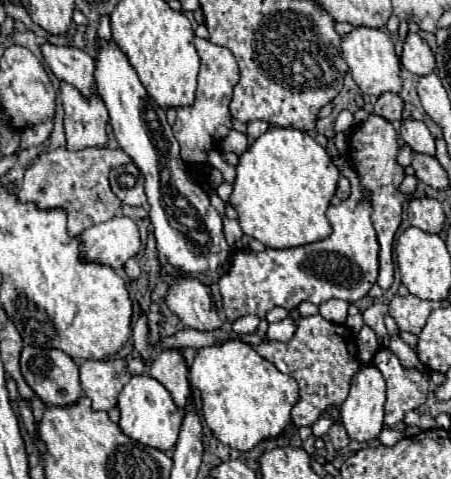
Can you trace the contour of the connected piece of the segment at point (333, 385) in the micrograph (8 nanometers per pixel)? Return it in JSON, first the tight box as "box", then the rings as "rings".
{"box":[256,309,358,427],"rings":[[[296,309],[290,311],[298,331],[286,343],[270,341],[256,347],[256,351],[274,363],[282,373],[294,377],[299,386],[300,403],[292,409],[292,421],[296,427],[312,425],[328,405],[342,405],[348,397],[352,375],[358,367],[354,333],[346,325],[326,321],[322,315],[302,317]]]}

